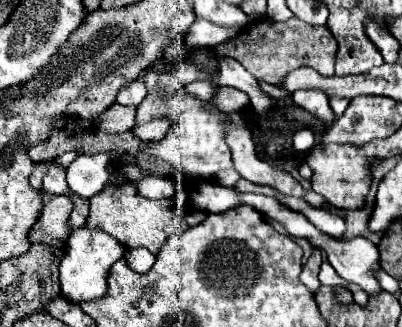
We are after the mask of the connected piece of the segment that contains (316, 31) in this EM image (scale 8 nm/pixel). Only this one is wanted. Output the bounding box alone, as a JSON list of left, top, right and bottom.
[214,18,337,86]

